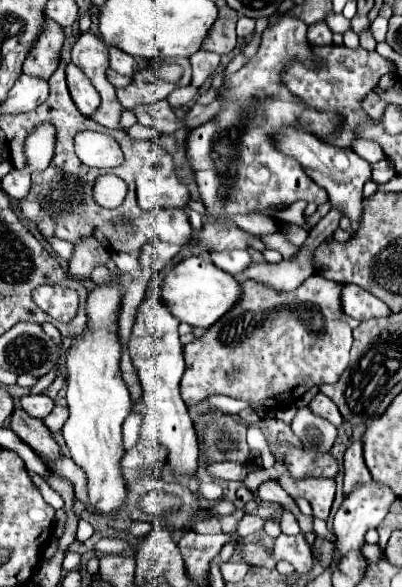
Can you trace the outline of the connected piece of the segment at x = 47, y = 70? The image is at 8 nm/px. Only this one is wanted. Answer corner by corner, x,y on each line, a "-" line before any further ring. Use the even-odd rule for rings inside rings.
44,18
44,32
40,32
32,52
24,60
24,72
32,76
50,78
60,64
60,50
66,40
64,28
54,20

